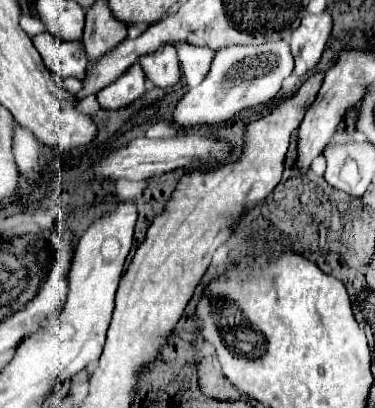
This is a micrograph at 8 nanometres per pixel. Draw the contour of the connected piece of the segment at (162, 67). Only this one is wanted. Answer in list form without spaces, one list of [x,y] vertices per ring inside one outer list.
[[[163,44],[157,52],[145,54],[139,58],[139,64],[145,76],[159,88],[169,88],[179,82],[179,58],[171,44]]]

